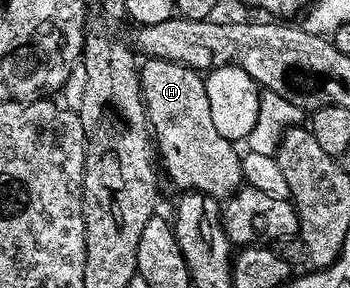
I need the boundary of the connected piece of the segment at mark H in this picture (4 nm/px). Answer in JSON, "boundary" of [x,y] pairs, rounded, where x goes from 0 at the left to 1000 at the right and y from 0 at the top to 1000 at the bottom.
{"boundary":[[[423,198],[400,215],[397,250],[403,257],[403,340],[414,354],[414,396],[423,406],[423,441],[443,479],[446,528],[454,535],[457,576],[471,587],[489,625],[509,642],[509,660],[549,663],[557,670],[589,670],[594,684],[617,684],[623,691],[649,691],[660,674],[677,667],[694,639],[694,580],[689,576],[691,535],[677,531],[680,507],[669,493],[651,490],[637,469],[626,469],[626,455],[614,455],[614,413],[603,399],[603,344],[591,344],[591,302],[586,299],[589,271],[571,250],[531,226],[511,222],[509,212],[480,212],[454,198]]]}

